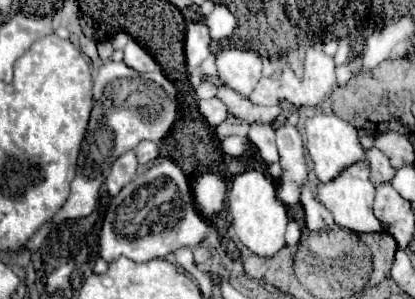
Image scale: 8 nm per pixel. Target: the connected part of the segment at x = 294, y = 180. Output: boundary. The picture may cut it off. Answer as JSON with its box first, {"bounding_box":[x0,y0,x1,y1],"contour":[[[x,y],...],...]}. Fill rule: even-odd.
{"bounding_box":[277,126,309,210],"contour":[[[283,126],[277,130],[277,146],[279,164],[283,170],[277,180],[277,198],[289,210],[297,210],[301,206],[301,190],[307,184],[309,176],[303,138],[295,126]]]}

